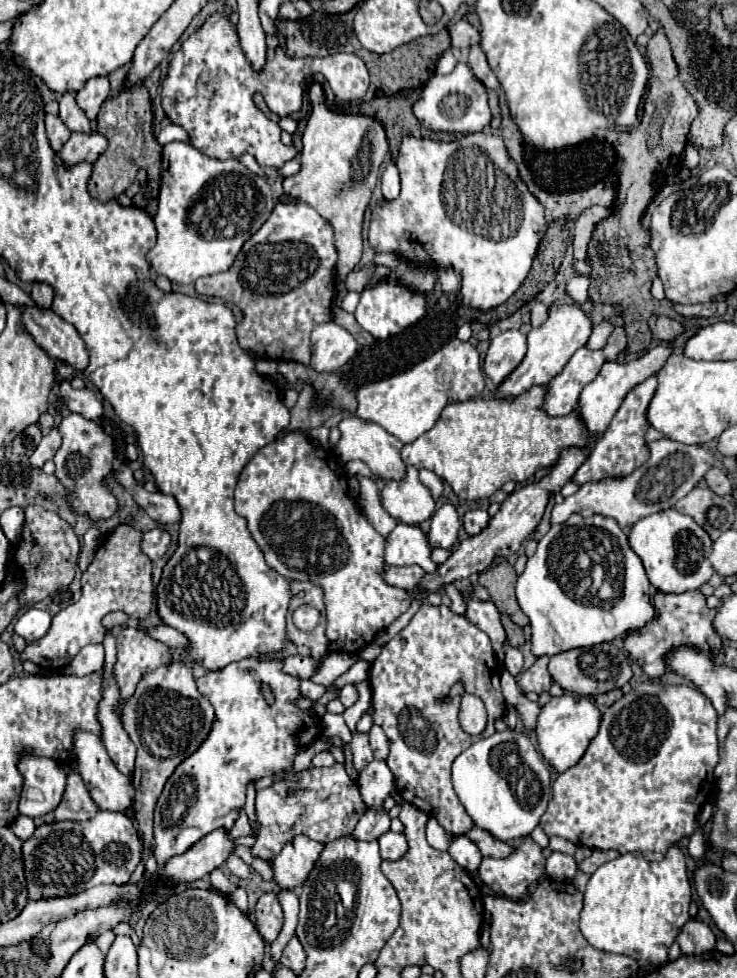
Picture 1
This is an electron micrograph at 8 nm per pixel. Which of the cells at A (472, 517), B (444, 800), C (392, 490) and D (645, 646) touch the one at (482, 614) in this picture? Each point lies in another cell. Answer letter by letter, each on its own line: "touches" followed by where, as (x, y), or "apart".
A: apart
B: touches (486, 635)
C: apart
D: apart

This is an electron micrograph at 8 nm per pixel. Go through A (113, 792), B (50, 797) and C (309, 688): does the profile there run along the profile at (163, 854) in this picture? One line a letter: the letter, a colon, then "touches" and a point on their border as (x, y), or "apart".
A: apart
B: apart
C: touches (299, 689)

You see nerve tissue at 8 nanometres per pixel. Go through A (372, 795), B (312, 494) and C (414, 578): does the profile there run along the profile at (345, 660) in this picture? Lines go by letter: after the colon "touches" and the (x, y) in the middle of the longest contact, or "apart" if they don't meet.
A: apart
B: touches (343, 651)
C: apart

